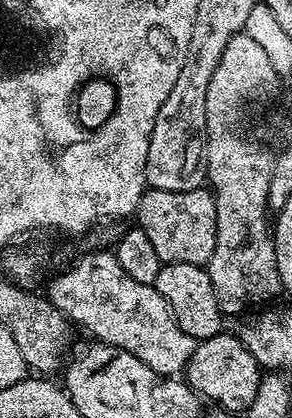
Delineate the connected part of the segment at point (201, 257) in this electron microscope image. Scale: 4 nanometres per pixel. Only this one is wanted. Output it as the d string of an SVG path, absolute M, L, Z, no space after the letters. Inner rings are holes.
M197 187L184 192L149 188L140 196L134 214L138 227L146 231L146 239L162 263L194 263L207 266L216 246L216 199L207 188Z

